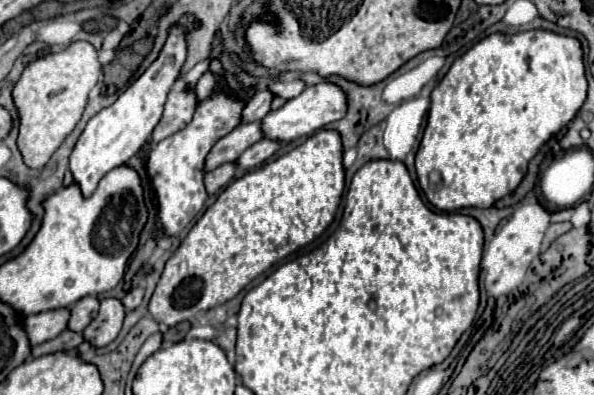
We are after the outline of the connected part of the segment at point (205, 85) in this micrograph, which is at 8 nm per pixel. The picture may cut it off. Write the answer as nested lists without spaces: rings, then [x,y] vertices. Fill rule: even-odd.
[[[207,71],[207,73],[199,79],[199,83],[197,83],[197,87],[195,87],[195,91],[197,91],[197,105],[207,97],[207,93],[205,93],[205,91],[213,91],[213,85],[215,85],[213,73],[211,73],[211,71]]]

